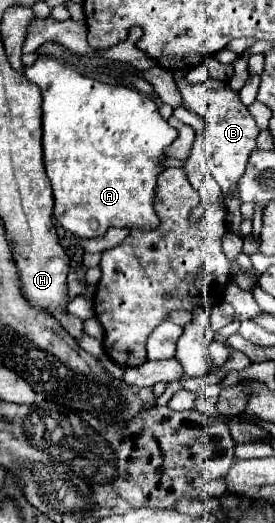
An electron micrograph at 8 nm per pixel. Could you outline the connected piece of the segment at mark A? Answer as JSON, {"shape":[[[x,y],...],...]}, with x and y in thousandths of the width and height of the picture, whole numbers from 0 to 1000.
{"shape":[[[142,109],[113,128],[91,128],[91,147],[127,159],[149,170],[156,189],[156,228],[164,228],[164,270],[156,270],[156,312],[164,312],[164,327],[171,338],[185,346],[193,358],[193,380],[200,380],[200,419],[215,423],[215,430],[229,430],[244,442],[258,442],[265,449],[295,453],[295,457],[331,457],[331,453],[360,453],[375,449],[396,434],[462,434],[462,438],[571,438],[578,434],[578,415],[564,407],[564,365],[571,365],[571,338],[578,331],[600,323],[585,312],[607,304],[600,285],[636,270],[644,250],[578,220],[571,201],[549,185],[527,185],[513,178],[498,178],[491,170],[469,170],[455,163],[396,163],[331,147],[302,147],[280,132],[265,132],[258,124],[244,124],[236,117],[193,113],[193,109]]]}

